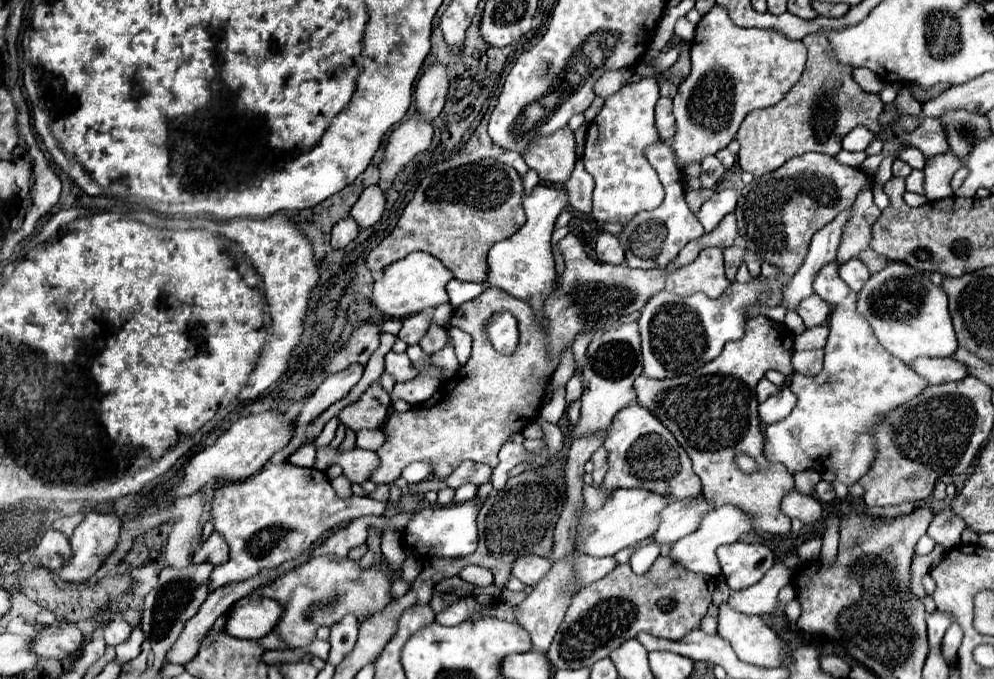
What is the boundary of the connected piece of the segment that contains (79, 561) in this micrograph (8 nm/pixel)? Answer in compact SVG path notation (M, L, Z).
M88 513L86 519L74 529L74 535L70 537L70 547L72 547L72 557L56 571L56 575L62 581L68 583L82 583L88 581L106 561L106 557L116 549L120 535L120 517L114 513Z

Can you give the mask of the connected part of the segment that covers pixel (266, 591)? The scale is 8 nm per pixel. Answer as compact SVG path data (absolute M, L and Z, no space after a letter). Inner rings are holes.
M314 557L298 569L288 571L284 577L278 577L272 585L264 587L262 595L272 597L284 605L284 619L274 631L282 635L290 649L294 649L308 645L316 637L316 627L332 627L346 613L354 613L356 617L370 617L376 611L382 611L392 601L388 591L392 579L394 573L388 567L360 571L358 563L350 559L338 563L334 557Z

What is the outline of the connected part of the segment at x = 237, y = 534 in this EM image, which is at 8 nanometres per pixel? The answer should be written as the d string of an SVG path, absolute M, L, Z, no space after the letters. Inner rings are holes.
M288 461L280 465L268 463L244 481L224 483L212 499L212 523L230 547L230 561L212 571L208 591L212 593L228 583L246 581L260 573L260 569L274 569L292 557L300 557L304 549L320 539L322 531L362 515L384 515L388 507L388 501L382 503L370 497L354 495L340 499L326 473L296 467Z

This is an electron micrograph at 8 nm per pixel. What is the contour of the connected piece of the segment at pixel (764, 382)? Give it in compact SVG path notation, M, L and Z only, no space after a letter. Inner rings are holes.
M762 377L760 381L758 381L758 403L764 403L770 395L776 395L778 391L780 391L780 387L776 387L774 383L770 383L766 377Z

